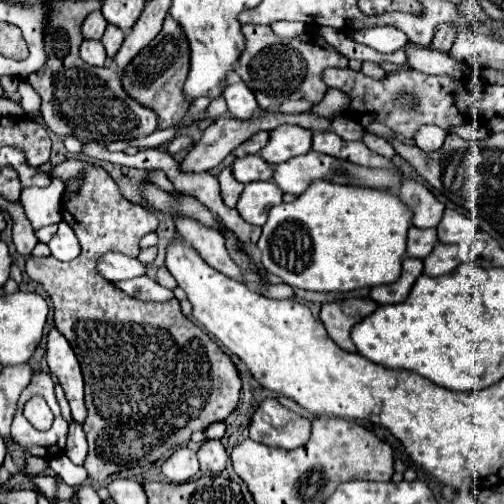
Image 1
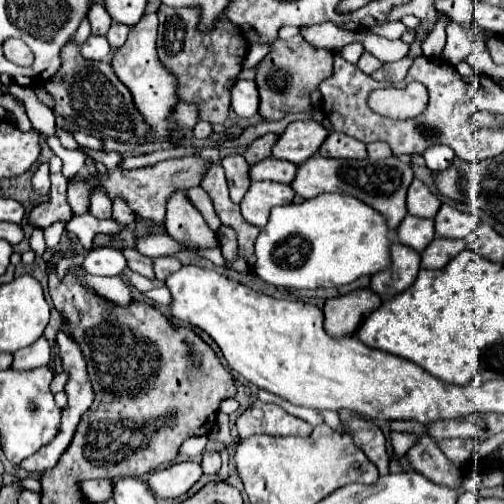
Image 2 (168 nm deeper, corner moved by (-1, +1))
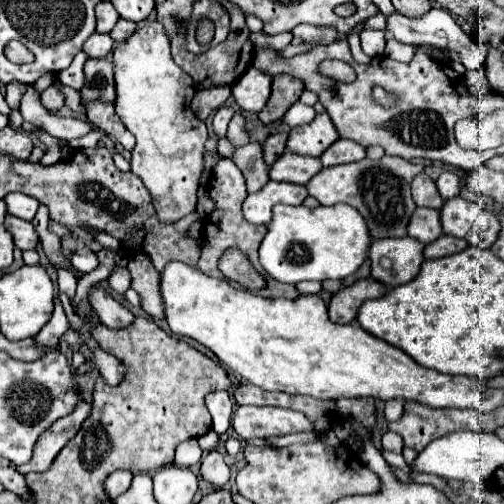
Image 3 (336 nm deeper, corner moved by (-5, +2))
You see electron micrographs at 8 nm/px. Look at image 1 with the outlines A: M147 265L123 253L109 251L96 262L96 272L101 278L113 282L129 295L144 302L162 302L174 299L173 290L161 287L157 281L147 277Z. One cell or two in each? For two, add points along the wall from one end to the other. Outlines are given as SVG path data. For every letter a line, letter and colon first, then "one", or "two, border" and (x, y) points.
A: two, border (145, 274), (129, 278), (113, 282)

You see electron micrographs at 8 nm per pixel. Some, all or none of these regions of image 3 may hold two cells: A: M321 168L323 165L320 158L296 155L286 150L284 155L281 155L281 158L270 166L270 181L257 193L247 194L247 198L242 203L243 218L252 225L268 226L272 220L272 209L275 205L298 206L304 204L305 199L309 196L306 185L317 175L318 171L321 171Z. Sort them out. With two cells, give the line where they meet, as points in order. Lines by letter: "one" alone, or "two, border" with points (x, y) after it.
A: two, border (270, 180), (295, 182), (305, 186)

